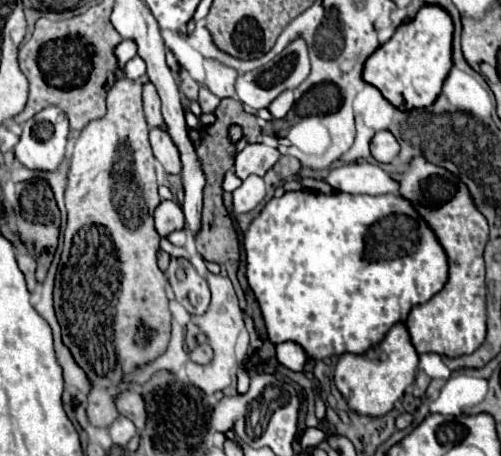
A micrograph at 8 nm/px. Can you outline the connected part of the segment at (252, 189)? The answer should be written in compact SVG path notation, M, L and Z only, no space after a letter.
M249 176L233 192L233 212L243 214L251 212L265 198L265 182L261 176Z

